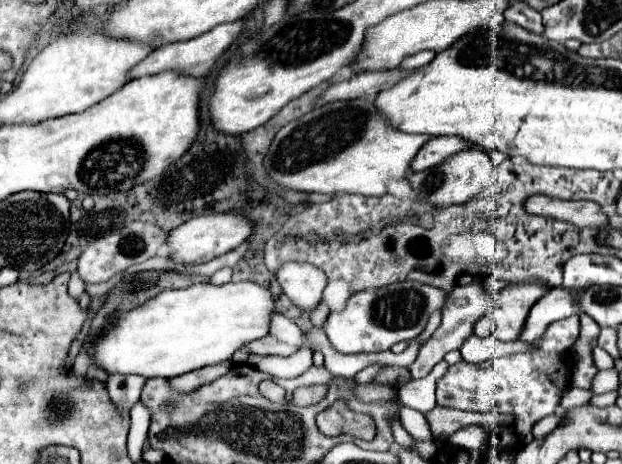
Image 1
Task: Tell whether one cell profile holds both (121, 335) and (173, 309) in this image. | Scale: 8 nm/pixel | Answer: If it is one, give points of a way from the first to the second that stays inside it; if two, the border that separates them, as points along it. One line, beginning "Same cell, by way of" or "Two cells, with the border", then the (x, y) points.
Same cell, by way of (151, 332)

